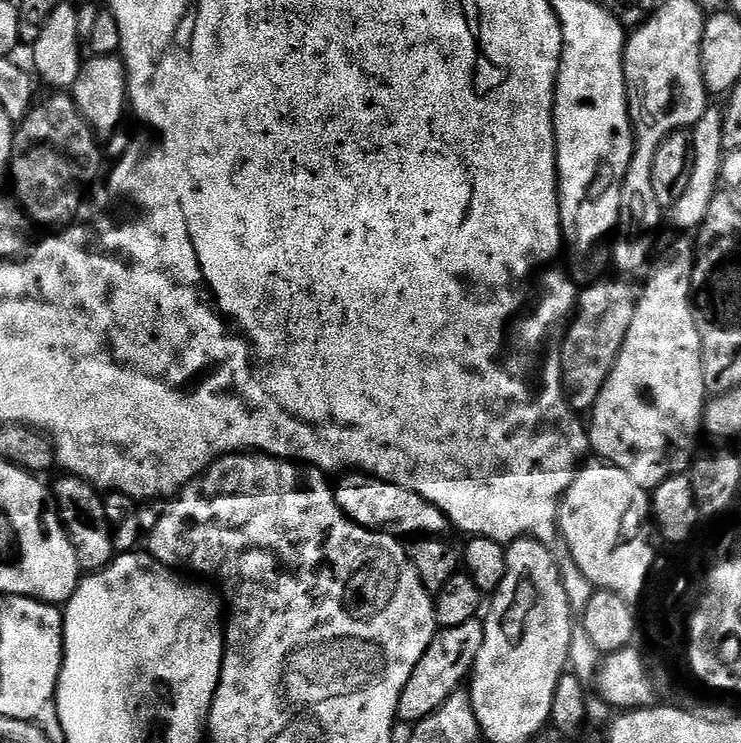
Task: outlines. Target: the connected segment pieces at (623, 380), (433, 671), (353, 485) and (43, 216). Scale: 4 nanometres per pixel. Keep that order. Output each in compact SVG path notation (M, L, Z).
M680 239L684 240L674 241L668 253L651 265L644 292L642 288L636 301L630 334L626 334L626 342L622 342L622 350L614 362L614 370L610 370L610 378L606 378L606 386L602 386L598 402L594 402L590 413L592 424L590 420L587 425L591 451L597 452L601 461L626 470L626 474L630 474L630 478L646 490L655 490L670 477L691 469L694 463L692 451L696 448L696 439L702 436L704 426L706 389L702 378L700 335L692 303L696 245L691 239Z
M480 618L462 622L462 626L440 628L430 646L426 646L426 654L418 658L418 666L414 666L414 674L410 674L410 682L406 682L402 698L398 698L397 717L408 726L415 726L422 718L434 714L434 710L463 685L460 683L471 677L483 641L484 622Z
M344 474L337 480L340 481L335 481L334 491L338 506L363 528L386 532L397 538L440 538L445 535L444 531L449 531L446 516L436 506L426 502L426 498L414 494L414 490L363 474Z
M56 90L48 96L45 100L37 99L33 103L32 107L28 109L25 114L24 119L19 121L18 127L15 129L14 135L12 137L12 163L10 165L10 177L12 176L12 188L16 191L16 198L14 197L15 203L19 205L25 216L28 217L29 221L33 225L41 224L42 227L48 228L44 230L60 230L65 226L71 225L73 221L76 220L76 211L78 206L82 202L84 193L88 191L90 185L97 179L96 176L100 172L100 156L102 160L102 148L100 148L96 143L98 143L98 137L92 128L89 127L88 123L84 118L82 118L78 106L73 102L71 95L65 94L63 91Z

